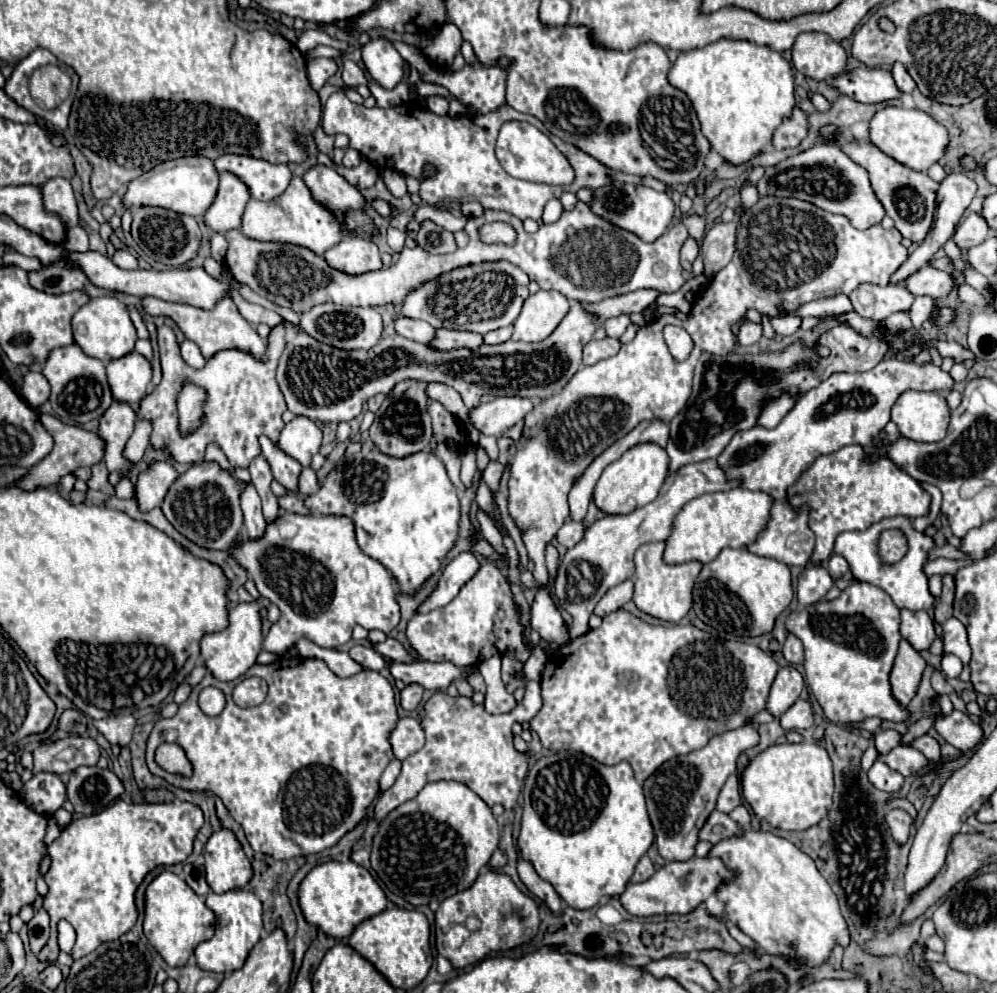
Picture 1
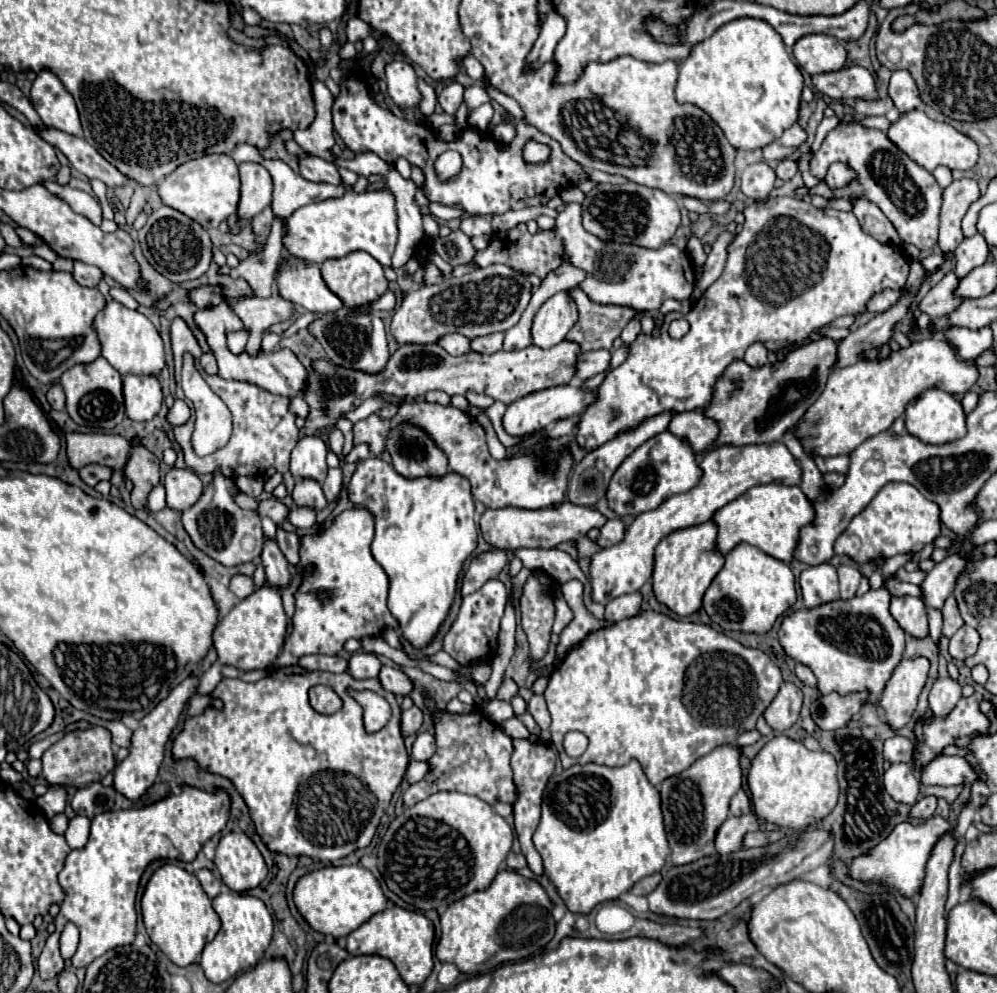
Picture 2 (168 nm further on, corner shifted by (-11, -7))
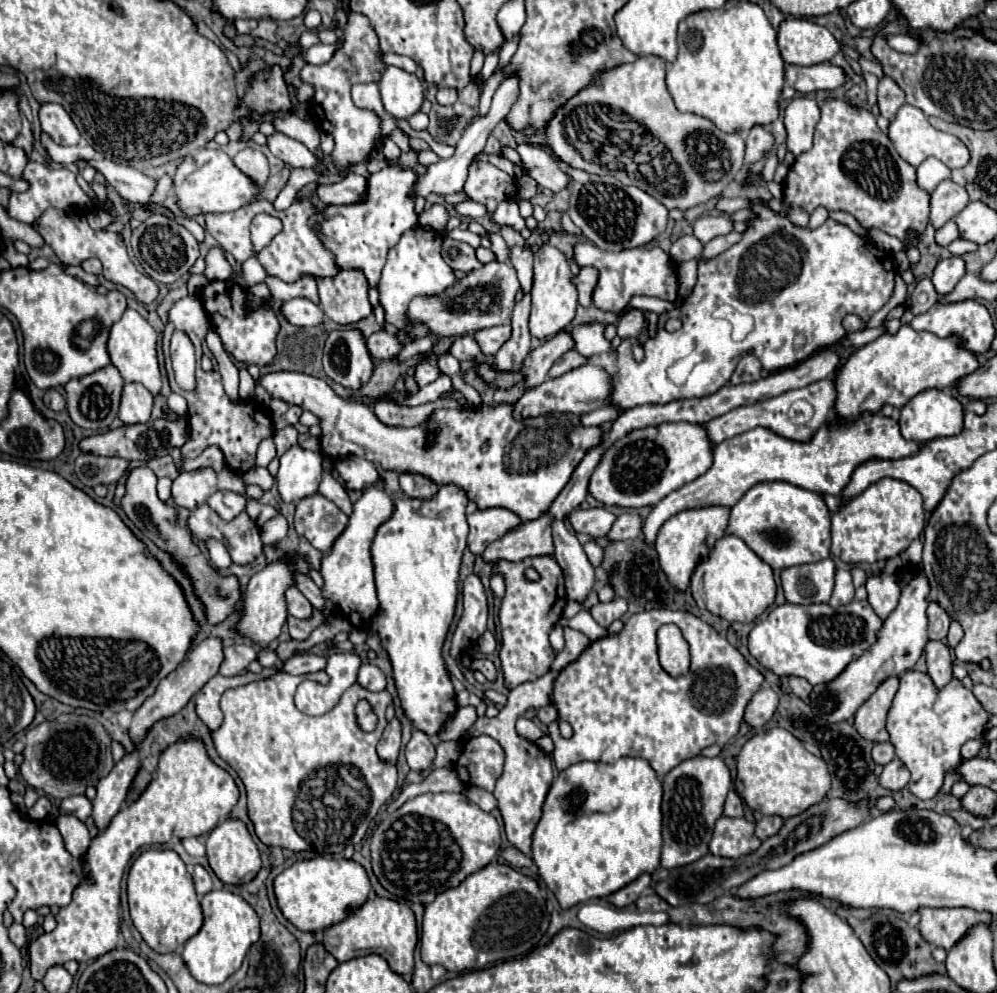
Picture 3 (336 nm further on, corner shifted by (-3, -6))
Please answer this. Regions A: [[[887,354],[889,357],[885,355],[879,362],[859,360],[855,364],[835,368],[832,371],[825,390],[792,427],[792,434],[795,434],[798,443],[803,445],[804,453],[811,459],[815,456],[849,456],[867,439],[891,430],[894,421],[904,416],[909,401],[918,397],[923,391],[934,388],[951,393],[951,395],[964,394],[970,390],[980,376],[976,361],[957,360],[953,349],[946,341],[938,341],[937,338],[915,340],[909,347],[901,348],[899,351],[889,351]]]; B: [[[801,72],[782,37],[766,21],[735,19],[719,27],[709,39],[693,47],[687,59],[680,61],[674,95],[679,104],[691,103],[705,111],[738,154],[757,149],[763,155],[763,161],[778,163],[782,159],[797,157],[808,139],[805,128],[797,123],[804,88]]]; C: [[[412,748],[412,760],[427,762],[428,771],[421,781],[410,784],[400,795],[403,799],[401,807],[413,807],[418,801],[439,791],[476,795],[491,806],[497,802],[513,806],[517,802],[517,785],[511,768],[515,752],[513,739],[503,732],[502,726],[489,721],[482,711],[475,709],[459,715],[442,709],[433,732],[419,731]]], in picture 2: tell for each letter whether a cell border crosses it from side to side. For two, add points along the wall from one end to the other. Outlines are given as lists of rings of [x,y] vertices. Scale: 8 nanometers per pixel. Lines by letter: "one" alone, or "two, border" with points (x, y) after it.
A: one
B: two, border (796, 124), (789, 126), (779, 137), (769, 142), (760, 152)
C: two, border (433, 732), (435, 749), (428, 761)

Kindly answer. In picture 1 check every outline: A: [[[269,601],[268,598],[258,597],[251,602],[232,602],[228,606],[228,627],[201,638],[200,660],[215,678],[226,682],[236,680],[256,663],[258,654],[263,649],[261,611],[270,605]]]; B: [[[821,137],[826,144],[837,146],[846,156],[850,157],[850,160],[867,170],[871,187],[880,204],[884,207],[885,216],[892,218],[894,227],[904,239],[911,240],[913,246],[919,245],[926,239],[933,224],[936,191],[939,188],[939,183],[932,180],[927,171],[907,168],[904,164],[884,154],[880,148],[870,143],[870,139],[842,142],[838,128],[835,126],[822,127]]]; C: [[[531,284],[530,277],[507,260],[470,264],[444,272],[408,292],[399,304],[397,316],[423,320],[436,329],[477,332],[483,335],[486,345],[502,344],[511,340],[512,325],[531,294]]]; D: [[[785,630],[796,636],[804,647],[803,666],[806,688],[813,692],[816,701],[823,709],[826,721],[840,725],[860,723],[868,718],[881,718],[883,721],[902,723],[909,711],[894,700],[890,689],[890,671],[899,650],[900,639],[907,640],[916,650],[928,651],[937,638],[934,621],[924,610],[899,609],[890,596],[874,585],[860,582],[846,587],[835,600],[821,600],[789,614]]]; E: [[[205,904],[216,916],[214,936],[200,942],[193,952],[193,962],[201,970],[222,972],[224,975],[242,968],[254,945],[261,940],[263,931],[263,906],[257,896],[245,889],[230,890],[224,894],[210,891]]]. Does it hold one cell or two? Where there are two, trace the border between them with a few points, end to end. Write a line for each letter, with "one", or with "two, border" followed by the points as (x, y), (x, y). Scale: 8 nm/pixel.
A: one
B: one
C: two, border (511, 326), (502, 326), (483, 335)
D: two, border (900, 609), (898, 628), (901, 638)
E: one

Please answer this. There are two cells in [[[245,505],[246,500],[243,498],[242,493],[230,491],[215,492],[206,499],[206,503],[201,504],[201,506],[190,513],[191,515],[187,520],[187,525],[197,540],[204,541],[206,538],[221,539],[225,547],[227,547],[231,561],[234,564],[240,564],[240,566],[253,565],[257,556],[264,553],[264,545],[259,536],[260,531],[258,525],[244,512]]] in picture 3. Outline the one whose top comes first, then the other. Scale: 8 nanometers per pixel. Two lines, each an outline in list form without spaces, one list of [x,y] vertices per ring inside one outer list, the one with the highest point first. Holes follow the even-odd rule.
[[[218,491],[206,499],[206,505],[214,512],[217,512],[218,517],[222,520],[231,521],[244,512],[246,500],[243,498],[242,493]]]
[[[204,503],[190,514],[187,525],[195,539],[221,539],[234,564],[253,565],[257,556],[264,553],[258,525],[245,512],[226,521]]]

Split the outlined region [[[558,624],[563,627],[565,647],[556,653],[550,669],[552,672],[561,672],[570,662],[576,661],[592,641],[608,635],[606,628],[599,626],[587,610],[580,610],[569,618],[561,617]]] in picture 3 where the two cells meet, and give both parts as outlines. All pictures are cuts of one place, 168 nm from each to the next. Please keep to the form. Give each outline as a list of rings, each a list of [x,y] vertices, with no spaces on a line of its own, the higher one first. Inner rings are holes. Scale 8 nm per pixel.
[[[580,610],[578,614],[572,615],[569,618],[561,617],[558,624],[561,627],[567,626],[582,632],[591,641],[599,640],[599,638],[608,635],[606,628],[599,626],[593,616],[591,616],[590,611],[587,612],[587,610]]]
[[[567,626],[563,627],[565,647],[564,650],[556,653],[550,671],[561,672],[570,662],[574,662],[584,653],[585,649],[592,644],[585,634]]]

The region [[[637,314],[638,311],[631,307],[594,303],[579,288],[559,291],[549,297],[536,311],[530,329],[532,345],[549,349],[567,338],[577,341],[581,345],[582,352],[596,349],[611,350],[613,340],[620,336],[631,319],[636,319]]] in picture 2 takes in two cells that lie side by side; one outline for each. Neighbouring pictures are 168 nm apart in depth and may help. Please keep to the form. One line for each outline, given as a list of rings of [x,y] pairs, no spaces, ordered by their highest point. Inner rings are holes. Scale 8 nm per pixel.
[[[570,288],[567,290],[569,296],[573,298],[573,302],[578,307],[578,321],[570,329],[567,339],[577,341],[581,345],[581,351],[592,351],[596,349],[612,349],[613,340],[619,337],[625,325],[636,319],[638,311],[631,307],[621,305],[600,305],[591,301],[587,295],[579,288]]]
[[[566,291],[549,297],[536,311],[531,325],[532,345],[549,349],[567,338],[578,321],[578,307]]]

